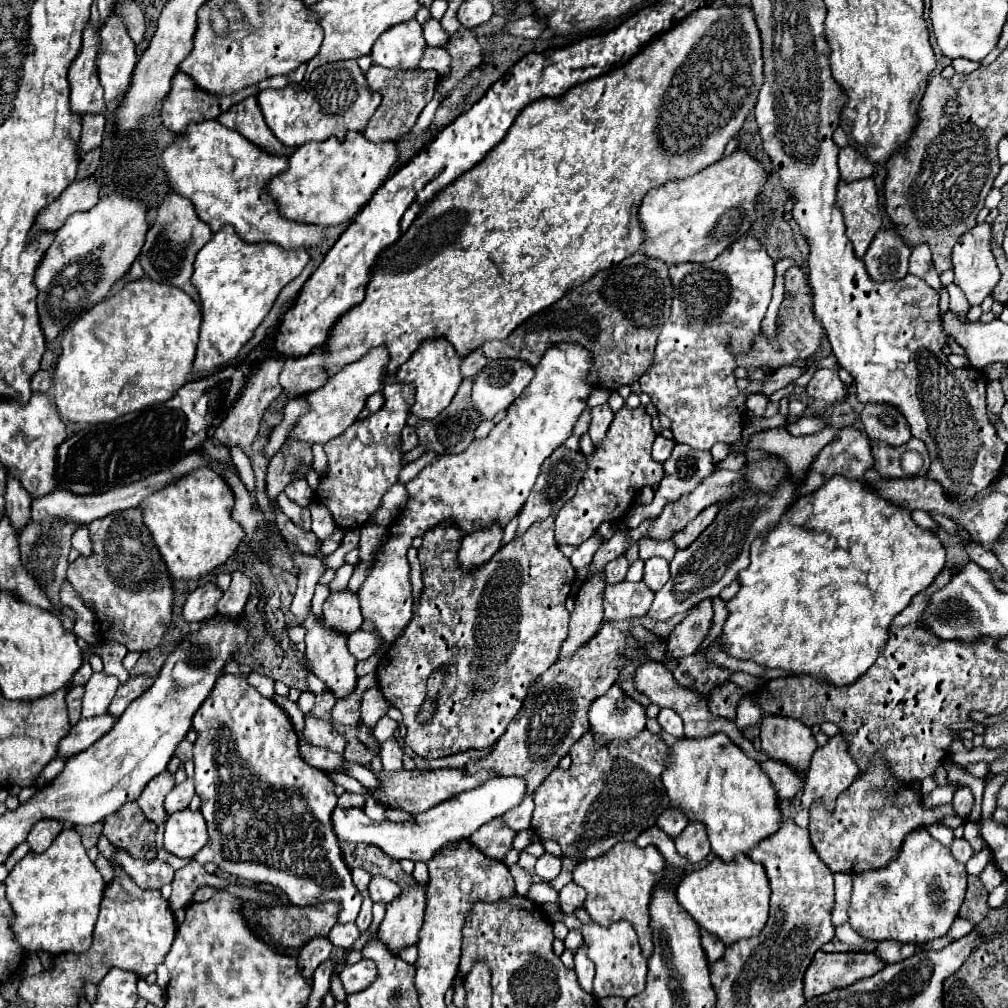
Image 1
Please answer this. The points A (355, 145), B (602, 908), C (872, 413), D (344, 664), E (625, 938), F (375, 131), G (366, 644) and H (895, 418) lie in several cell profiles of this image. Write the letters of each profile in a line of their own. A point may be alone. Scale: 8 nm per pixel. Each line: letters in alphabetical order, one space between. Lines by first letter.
A
B
C H
D
E
F
G

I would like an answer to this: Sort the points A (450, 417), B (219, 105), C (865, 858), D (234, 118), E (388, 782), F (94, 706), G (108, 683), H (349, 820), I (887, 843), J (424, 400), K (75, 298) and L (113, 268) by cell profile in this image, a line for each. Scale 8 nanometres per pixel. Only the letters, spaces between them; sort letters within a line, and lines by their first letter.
A
B
C I
D
E
F G
H
J
K L

